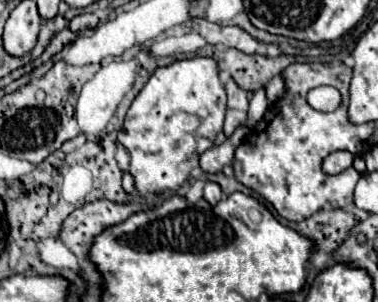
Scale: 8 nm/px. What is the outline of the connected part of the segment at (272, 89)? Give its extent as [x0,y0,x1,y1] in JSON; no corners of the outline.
[265,75,285,103]

